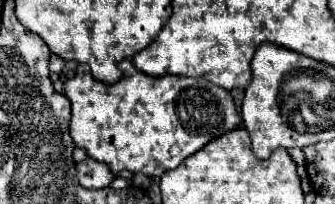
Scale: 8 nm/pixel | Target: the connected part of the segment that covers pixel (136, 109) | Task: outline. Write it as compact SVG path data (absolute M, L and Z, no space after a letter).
M80 64L76 74L64 82L64 94L72 102L70 136L74 144L84 148L90 158L108 164L114 176L122 170L162 176L210 140L242 124L228 90L204 78L146 76L134 66L132 74L106 86L92 78L88 66Z

